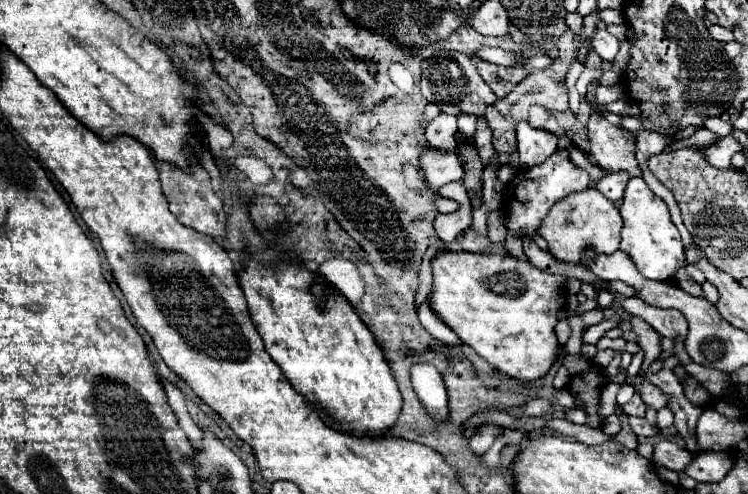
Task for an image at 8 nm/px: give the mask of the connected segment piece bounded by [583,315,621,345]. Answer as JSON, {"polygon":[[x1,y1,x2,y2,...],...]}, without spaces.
{"polygon":[[611,317,611,319,605,319,605,321,601,321,599,325,593,325,593,327,587,327,585,331,583,331,583,343,597,343,603,335,605,335,605,331,609,331,609,329,613,329,617,323,621,321,621,317]]}

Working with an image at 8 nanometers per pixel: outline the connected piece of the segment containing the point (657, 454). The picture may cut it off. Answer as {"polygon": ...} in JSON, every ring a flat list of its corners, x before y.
{"polygon":[[661,441,655,445,651,461,661,467,667,467,667,469,683,471,691,459,693,459,693,455,687,449,681,449,671,441]]}

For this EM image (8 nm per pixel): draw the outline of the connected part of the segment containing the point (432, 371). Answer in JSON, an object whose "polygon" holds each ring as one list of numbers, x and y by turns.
{"polygon":[[417,365,411,369,411,381,423,407,431,415,445,419,447,417,447,391,445,391,439,371,433,365]]}

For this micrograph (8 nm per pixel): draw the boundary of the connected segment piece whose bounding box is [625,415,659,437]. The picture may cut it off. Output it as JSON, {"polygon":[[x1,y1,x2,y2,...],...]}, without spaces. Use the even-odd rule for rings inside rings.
{"polygon":[[625,415,627,417,627,421,629,421,629,425,631,425,631,429,633,429,633,433,637,435,637,437,647,437,647,435,655,435,659,429,657,427,651,427,651,423,647,421,647,419,641,419,641,417,629,417,629,415]]}

